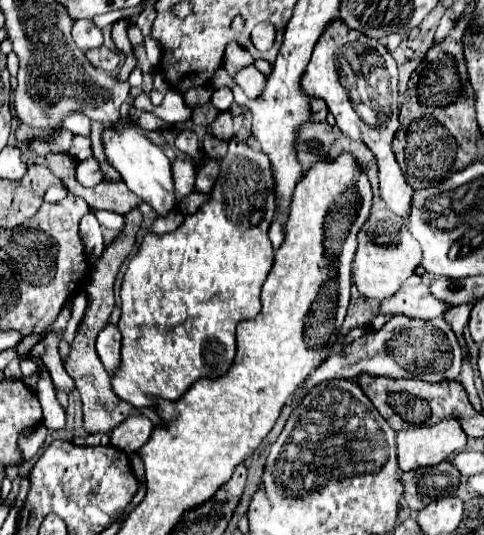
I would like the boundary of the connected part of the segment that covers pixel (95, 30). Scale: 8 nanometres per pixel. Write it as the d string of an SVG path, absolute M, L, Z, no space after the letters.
M78 19L78 21L74 23L72 37L74 37L76 45L78 45L82 51L94 49L94 47L100 47L100 45L102 45L102 31L100 31L100 27L94 25L92 19Z

